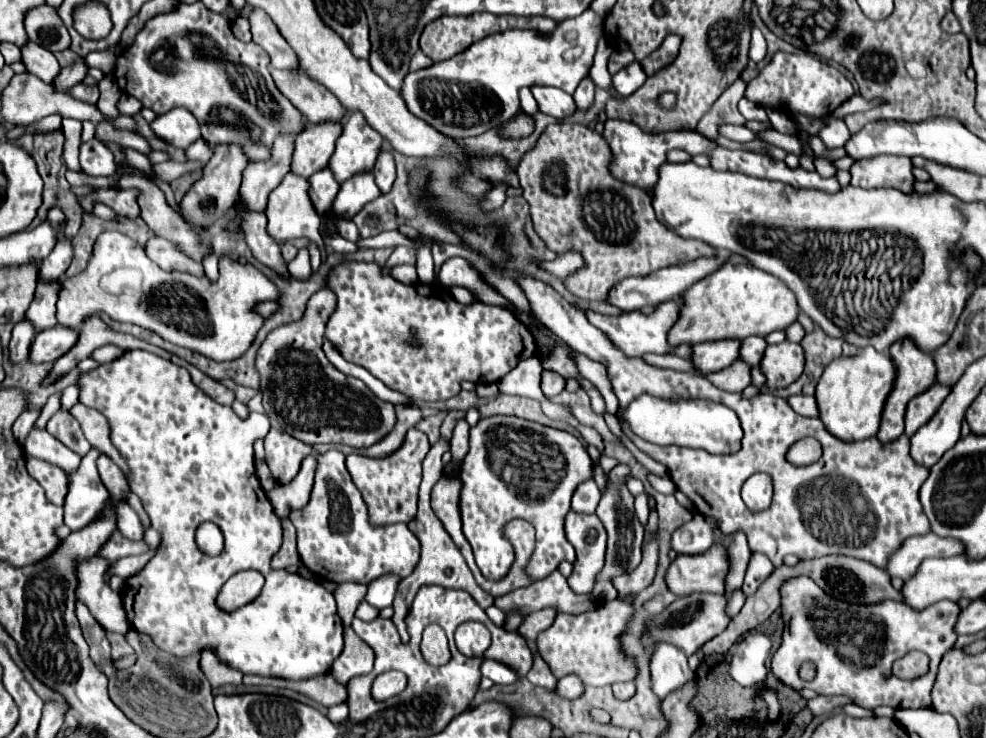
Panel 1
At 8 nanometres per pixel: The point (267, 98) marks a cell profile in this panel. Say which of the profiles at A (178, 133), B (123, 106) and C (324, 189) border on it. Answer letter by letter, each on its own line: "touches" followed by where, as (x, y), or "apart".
A: touches (190, 112)
B: touches (135, 97)
C: apart

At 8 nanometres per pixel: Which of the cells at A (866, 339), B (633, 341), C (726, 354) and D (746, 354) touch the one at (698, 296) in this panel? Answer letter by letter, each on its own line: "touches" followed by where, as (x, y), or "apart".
A: touches (770, 274)
B: touches (670, 328)
C: touches (718, 341)
D: touches (753, 335)

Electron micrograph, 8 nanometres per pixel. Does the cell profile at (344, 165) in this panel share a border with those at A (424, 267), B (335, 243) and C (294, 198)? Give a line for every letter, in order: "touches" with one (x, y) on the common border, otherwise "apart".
A: apart
B: apart
C: apart

